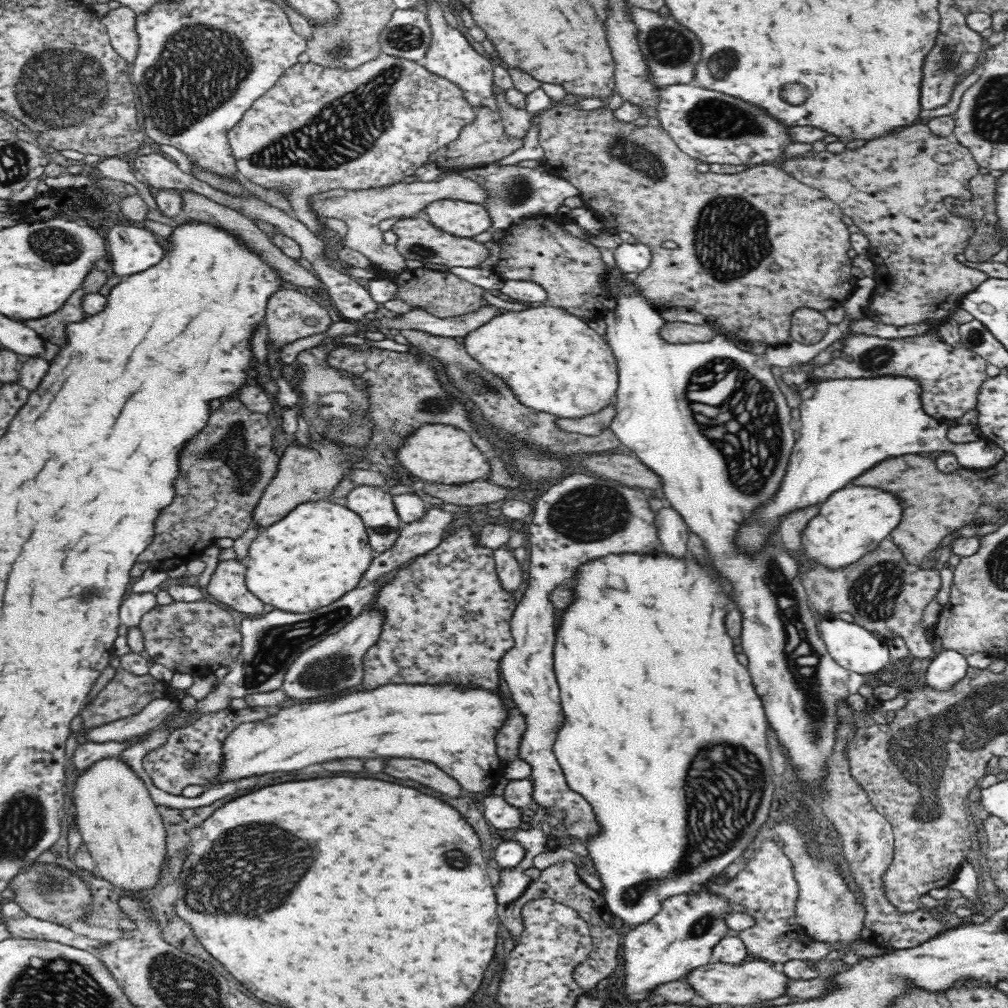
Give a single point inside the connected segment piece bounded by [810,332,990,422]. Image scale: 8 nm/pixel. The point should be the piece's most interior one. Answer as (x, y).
(951, 378)

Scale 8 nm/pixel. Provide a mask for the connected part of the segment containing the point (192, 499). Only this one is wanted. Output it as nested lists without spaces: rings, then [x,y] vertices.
[[[240,400],[222,402],[196,440],[186,444],[180,454],[180,474],[174,480],[174,500],[154,522],[152,544],[138,554],[136,562],[150,562],[150,568],[174,570],[200,556],[214,540],[238,540],[254,524],[252,512],[266,486],[278,474],[280,458],[272,446],[270,420],[266,414],[250,412]]]

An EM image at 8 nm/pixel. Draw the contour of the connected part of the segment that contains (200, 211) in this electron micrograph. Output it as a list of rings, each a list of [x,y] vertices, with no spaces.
[[[182,192],[182,202],[184,202],[184,204],[182,204],[182,210],[184,210],[186,218],[212,224],[212,226],[216,226],[216,228],[220,228],[220,230],[228,230],[228,232],[230,232],[232,236],[236,236],[244,246],[248,246],[256,256],[260,256],[270,268],[274,268],[284,282],[290,282],[290,284],[294,284],[294,286],[298,286],[298,288],[316,288],[316,290],[320,290],[320,292],[326,290],[326,288],[324,288],[324,282],[322,282],[316,274],[312,274],[312,272],[306,268],[306,264],[296,262],[296,260],[284,256],[282,250],[276,248],[274,242],[272,242],[252,220],[244,218],[244,216],[238,214],[236,210],[226,208],[226,206],[220,206],[220,204],[204,198],[202,194],[192,194],[192,192]]]

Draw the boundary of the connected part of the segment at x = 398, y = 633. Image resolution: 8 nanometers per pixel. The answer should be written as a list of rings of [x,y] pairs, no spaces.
[[[460,526],[458,530],[454,530],[448,538],[444,538],[440,542],[438,548],[430,550],[428,554],[424,556],[418,556],[414,562],[406,564],[402,570],[396,572],[396,576],[386,582],[376,600],[372,602],[374,608],[380,608],[384,610],[384,624],[382,624],[382,632],[380,632],[380,638],[378,642],[366,652],[362,664],[364,664],[364,688],[366,690],[372,690],[372,688],[380,688],[384,684],[444,684],[444,682],[454,682],[454,684],[472,684],[472,686],[480,686],[480,688],[490,688],[490,690],[496,690],[502,682],[502,672],[500,672],[500,660],[502,656],[514,648],[514,636],[512,636],[512,628],[510,628],[510,620],[512,620],[512,614],[516,610],[516,598],[514,598],[514,592],[508,592],[502,588],[500,580],[498,580],[498,574],[496,574],[496,564],[494,564],[494,552],[496,550],[490,550],[490,548],[482,548],[476,544],[476,538],[478,534],[474,534],[468,526]]]

